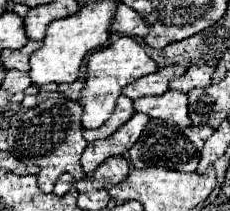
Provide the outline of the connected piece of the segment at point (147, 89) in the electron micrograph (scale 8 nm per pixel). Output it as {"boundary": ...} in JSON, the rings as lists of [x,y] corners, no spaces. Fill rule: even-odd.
{"boundary":[[[179,65],[163,67],[151,75],[141,77],[135,83],[123,87],[123,95],[127,95],[129,99],[139,99],[139,97],[147,97],[147,95],[163,95],[169,89],[169,81],[183,73],[185,73],[185,69]]]}

